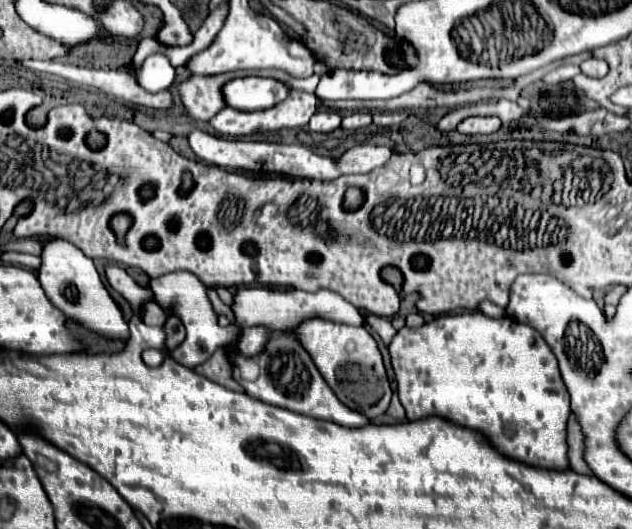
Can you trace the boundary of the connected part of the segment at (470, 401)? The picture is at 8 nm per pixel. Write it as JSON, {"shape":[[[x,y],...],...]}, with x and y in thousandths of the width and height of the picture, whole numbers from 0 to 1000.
{"shape":[[[731,590],[696,597],[658,624],[639,616],[623,635],[614,665],[627,703],[630,749],[646,794],[690,783],[725,805],[763,813],[763,820],[807,866],[858,885],[899,885],[896,794],[902,786],[902,749],[883,703],[880,673],[842,616],[807,597],[772,601],[763,590]]]}

